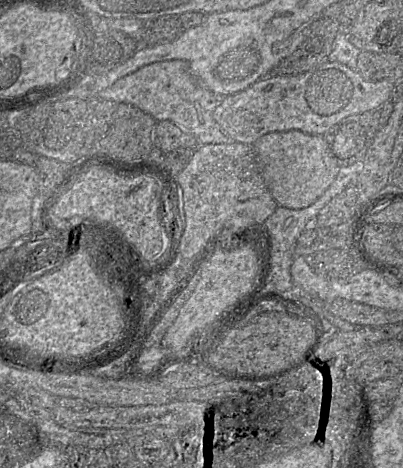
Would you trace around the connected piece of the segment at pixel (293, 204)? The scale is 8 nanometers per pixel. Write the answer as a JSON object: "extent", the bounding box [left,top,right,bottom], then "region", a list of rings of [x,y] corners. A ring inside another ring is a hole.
{"extent":[252,130,340,209],"region":[[[298,130],[270,132],[256,140],[252,146],[259,159],[265,185],[278,206],[289,209],[310,206],[329,188],[340,170],[322,135],[309,135]]]}

